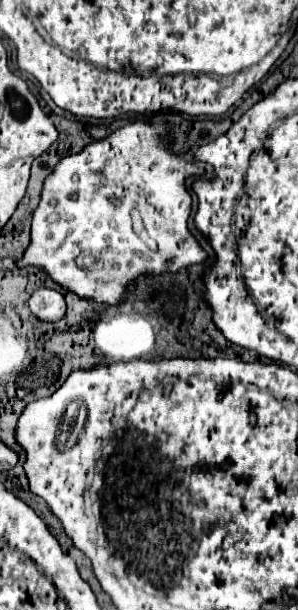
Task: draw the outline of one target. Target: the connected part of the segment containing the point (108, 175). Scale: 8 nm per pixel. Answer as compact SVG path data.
M162 120L132 122L82 152L62 158L44 182L42 198L32 218L32 244L18 266L36 264L80 298L118 304L128 286L142 274L160 274L204 262L206 252L188 230L190 194L184 186L186 176L204 174L204 170L200 164L188 164L166 148L162 144L166 134L168 124Z

